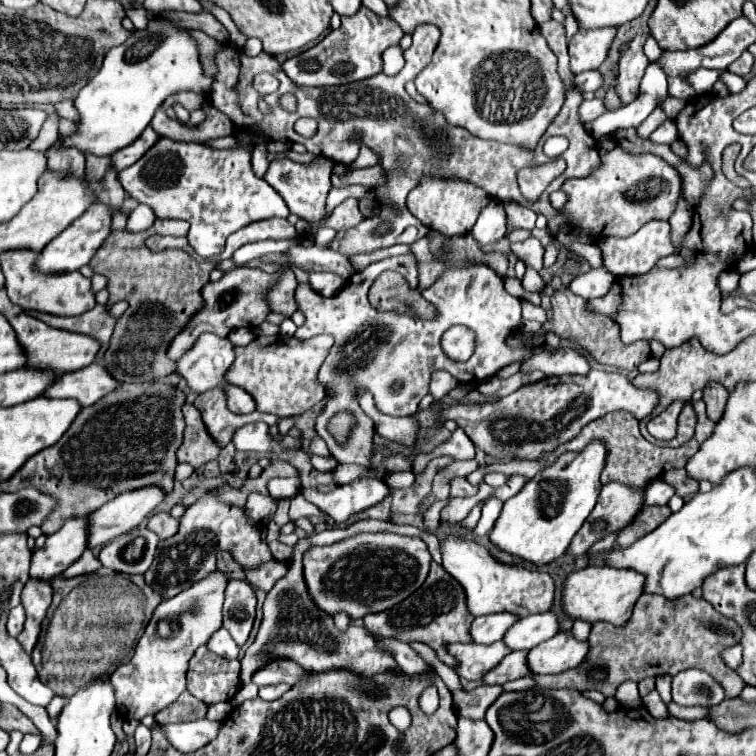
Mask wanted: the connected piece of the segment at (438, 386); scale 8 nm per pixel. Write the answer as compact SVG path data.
M438 372L436 376L432 376L430 392L434 394L436 400L442 400L442 398L448 396L448 392L454 390L456 386L458 386L458 380L452 380L452 376L448 376L448 372Z

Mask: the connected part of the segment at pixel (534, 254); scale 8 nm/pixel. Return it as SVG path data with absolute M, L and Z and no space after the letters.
M528 238L526 242L518 242L512 244L512 252L528 266L532 266L534 270L542 268L542 256L544 256L544 248L542 244L538 244L536 238Z

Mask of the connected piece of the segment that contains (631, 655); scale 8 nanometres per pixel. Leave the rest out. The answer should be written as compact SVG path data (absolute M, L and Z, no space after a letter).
M642 594L634 606L632 618L624 626L596 622L592 624L588 642L592 642L592 650L584 658L584 664L554 676L532 674L538 688L572 688L580 692L598 690L608 698L614 696L616 688L626 680L640 682L658 674L676 676L686 668L706 670L710 676L720 680L728 698L736 698L736 694L740 694L746 686L744 680L720 658L724 648L740 642L740 626L716 612L712 604L702 598L694 598L692 594L676 600L668 600L658 594Z

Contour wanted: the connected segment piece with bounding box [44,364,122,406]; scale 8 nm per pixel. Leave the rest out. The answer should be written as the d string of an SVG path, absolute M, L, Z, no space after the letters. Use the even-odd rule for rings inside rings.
M90 364L90 366L82 368L82 370L62 374L62 376L56 380L56 384L52 384L50 392L46 392L44 396L48 396L48 398L76 398L76 400L80 400L84 406L90 406L90 404L98 402L102 396L114 392L120 384L122 384L122 382L116 380L114 376L110 376L110 372L108 372L104 366L100 366L100 364Z

